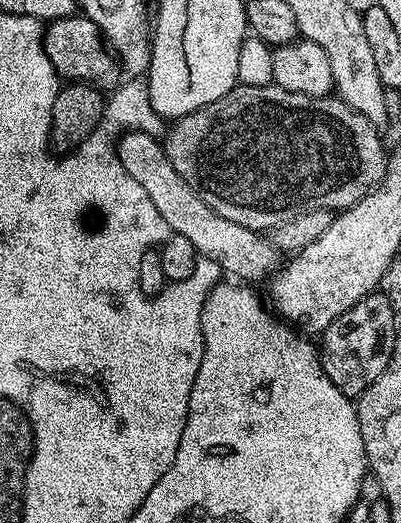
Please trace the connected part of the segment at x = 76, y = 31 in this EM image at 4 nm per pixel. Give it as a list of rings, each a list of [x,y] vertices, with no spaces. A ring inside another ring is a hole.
[[[70,16],[52,19],[45,26],[45,54],[62,79],[88,83],[102,92],[116,90],[123,81],[121,63],[109,49],[101,29],[90,18]]]

